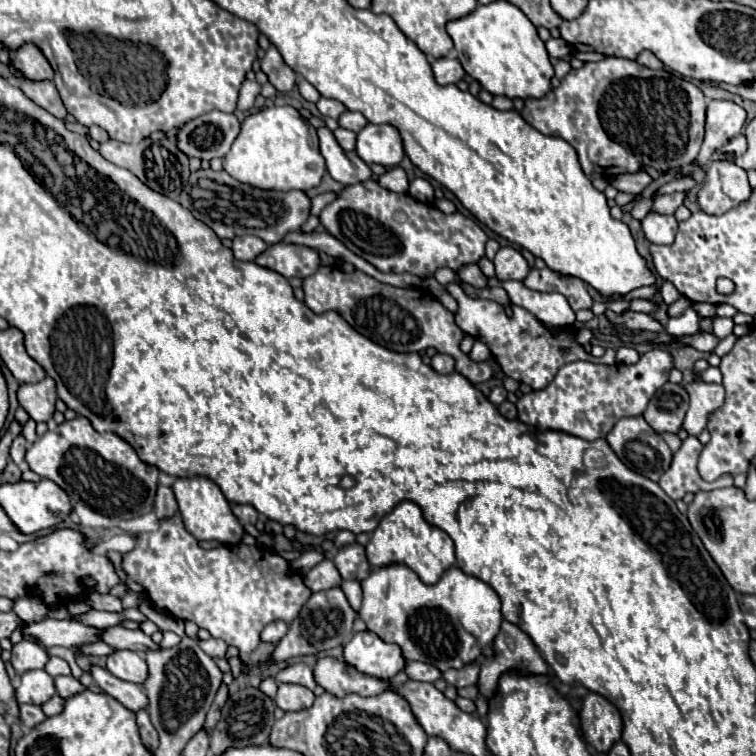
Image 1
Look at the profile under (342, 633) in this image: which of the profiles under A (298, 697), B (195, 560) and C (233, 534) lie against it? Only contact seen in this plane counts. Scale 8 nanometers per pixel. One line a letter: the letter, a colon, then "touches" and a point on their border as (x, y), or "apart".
A: apart
B: touches (300, 609)
C: apart

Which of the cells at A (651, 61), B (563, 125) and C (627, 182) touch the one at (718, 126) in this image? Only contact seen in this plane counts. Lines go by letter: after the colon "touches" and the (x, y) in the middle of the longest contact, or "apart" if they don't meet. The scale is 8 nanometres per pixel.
A: apart
B: touches (698, 151)
C: apart

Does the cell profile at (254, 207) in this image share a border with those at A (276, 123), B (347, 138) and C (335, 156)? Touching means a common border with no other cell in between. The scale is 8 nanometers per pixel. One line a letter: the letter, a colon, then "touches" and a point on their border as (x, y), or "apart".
A: touches (258, 187)
B: apart
C: apart

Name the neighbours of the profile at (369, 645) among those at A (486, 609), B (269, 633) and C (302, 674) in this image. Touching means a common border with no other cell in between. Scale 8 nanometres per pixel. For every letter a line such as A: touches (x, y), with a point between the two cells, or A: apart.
A: touches (388, 642)
B: apart
C: apart

